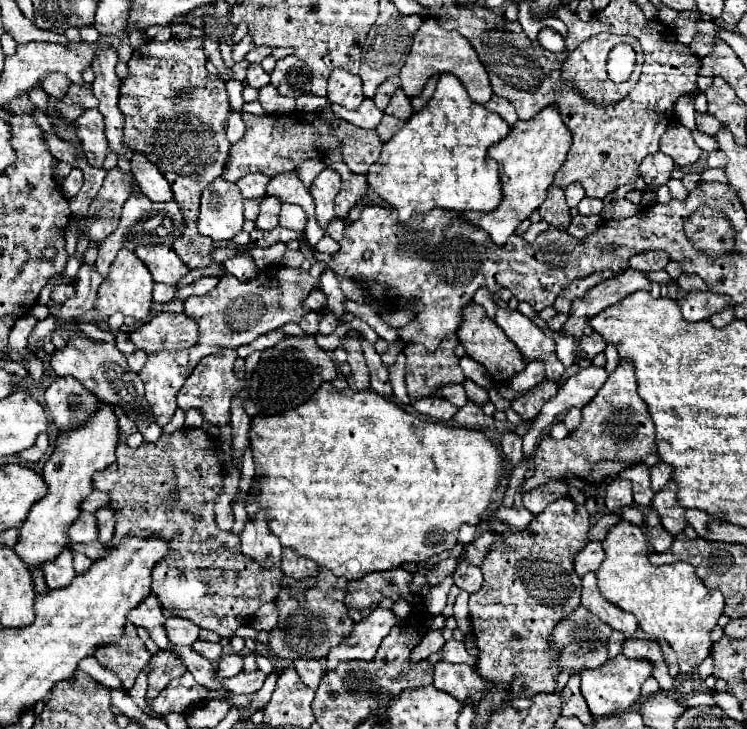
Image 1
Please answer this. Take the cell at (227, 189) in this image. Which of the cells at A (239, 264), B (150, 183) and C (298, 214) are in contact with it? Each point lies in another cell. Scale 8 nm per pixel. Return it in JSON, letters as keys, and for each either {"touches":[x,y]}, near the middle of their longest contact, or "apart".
{"A":"apart","B":"apart","C":"apart"}

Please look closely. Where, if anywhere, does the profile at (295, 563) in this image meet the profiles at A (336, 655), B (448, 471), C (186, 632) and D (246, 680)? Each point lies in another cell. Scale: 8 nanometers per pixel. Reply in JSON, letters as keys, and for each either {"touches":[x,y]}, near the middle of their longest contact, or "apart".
{"A":"apart","B":{"touches":[303,556]},"C":"apart","D":"apart"}

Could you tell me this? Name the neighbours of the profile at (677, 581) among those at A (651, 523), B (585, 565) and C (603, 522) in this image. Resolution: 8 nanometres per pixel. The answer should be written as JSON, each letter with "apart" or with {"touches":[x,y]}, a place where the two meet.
{"A":{"touches":[646,538]},"B":{"touches":[604,556]},"C":{"touches":[610,529]}}

